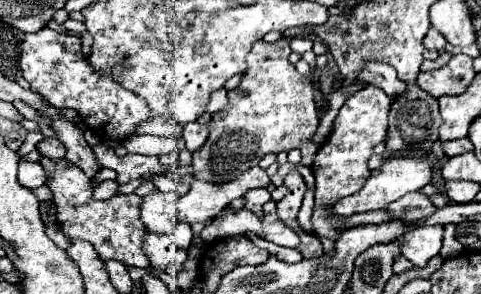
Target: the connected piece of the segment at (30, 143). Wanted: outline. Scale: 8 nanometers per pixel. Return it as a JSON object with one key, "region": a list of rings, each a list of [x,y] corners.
{"region":[[[28,133],[23,145],[18,150],[18,155],[20,158],[27,155],[29,152],[36,149],[37,144],[43,139],[43,135],[41,133]]]}

